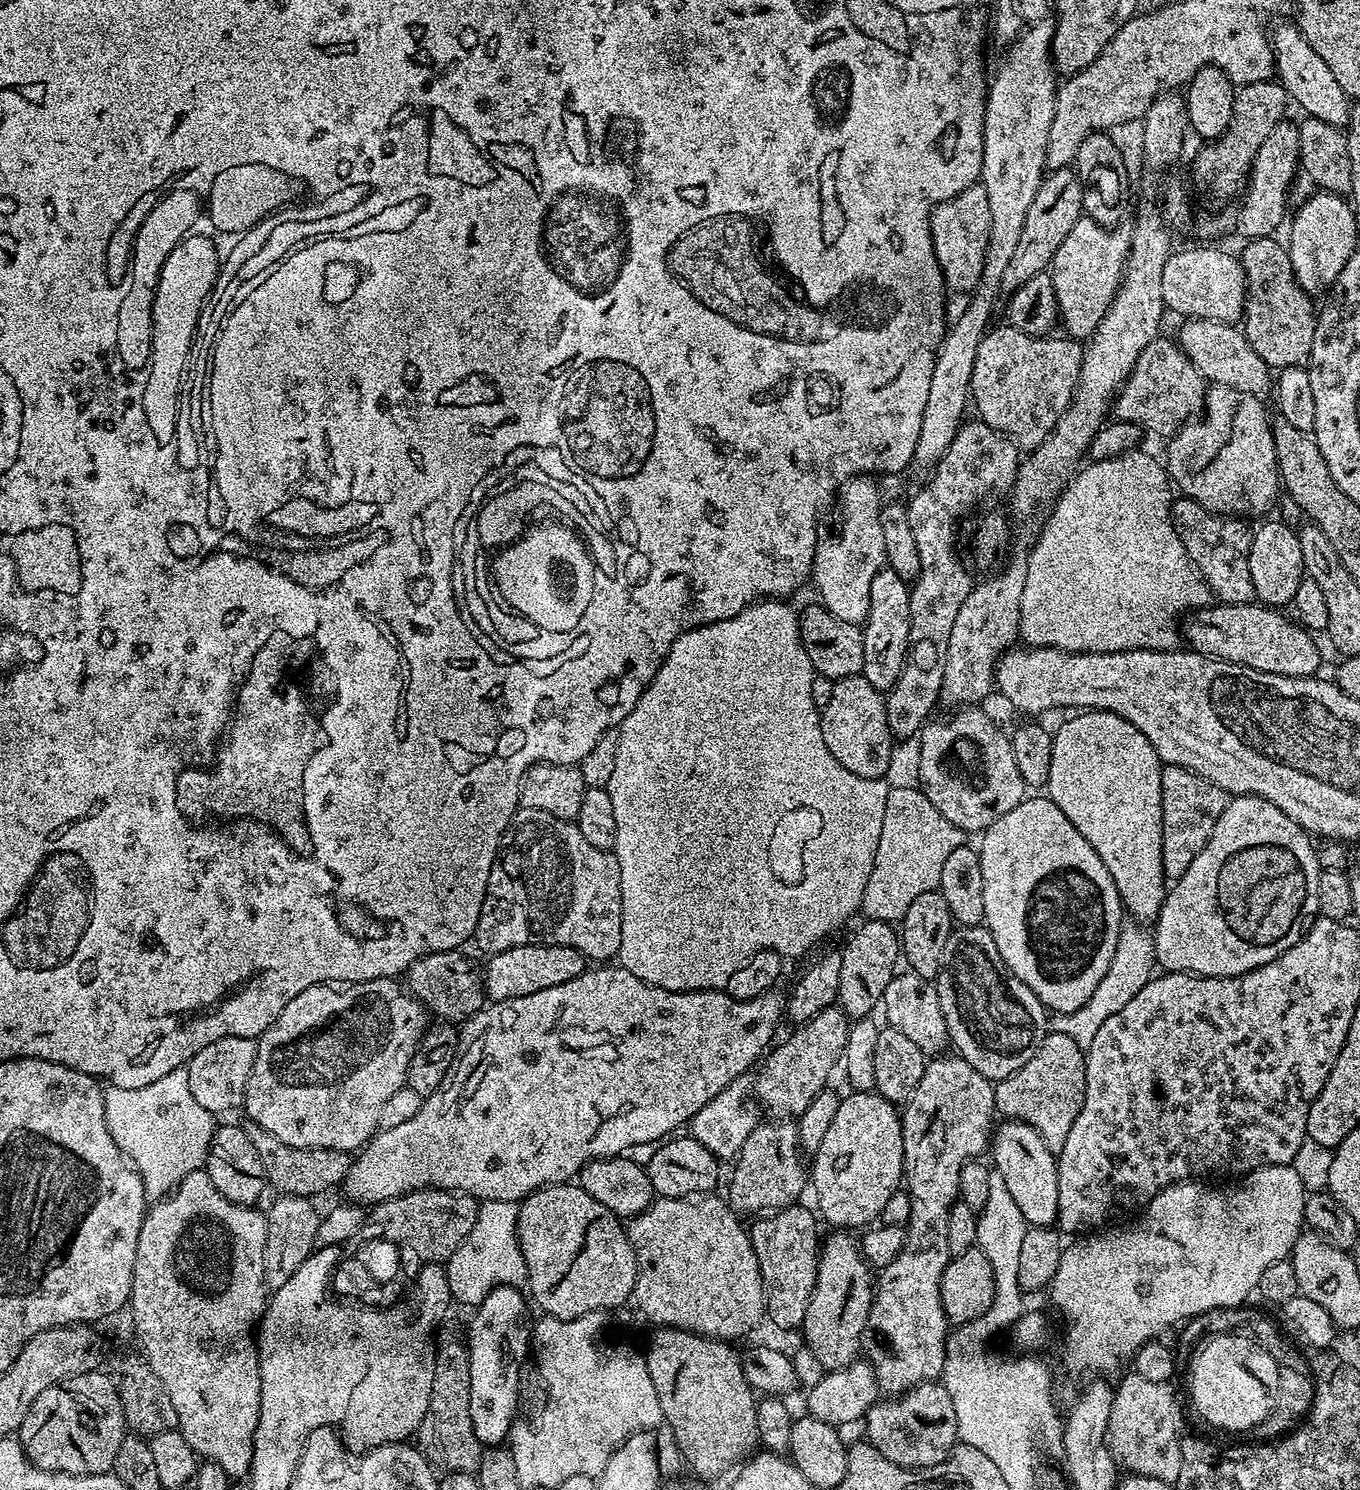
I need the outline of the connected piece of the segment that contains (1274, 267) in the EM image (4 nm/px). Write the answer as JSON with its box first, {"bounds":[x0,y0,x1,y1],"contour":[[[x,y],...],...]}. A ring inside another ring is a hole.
{"bounds":[1239,235,1318,370],"contour":[[[1275,235],[1258,236],[1247,241],[1244,253],[1239,253],[1240,265],[1244,267],[1246,287],[1244,289],[1244,314],[1242,331],[1244,337],[1254,346],[1258,358],[1266,362],[1273,370],[1289,368],[1290,366],[1307,365],[1310,358],[1310,346],[1314,346],[1314,330],[1318,315],[1317,305],[1312,305],[1313,297],[1305,292],[1296,280],[1294,266],[1290,262],[1290,254],[1283,243],[1276,241]]]}

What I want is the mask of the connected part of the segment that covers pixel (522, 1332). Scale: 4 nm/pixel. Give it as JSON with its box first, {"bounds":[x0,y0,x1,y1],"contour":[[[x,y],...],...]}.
{"bounds":[466,1284,533,1446],"contour":[[[501,1284],[490,1290],[486,1298],[475,1309],[476,1317],[466,1328],[466,1343],[470,1358],[470,1422],[474,1422],[474,1434],[481,1445],[500,1446],[509,1439],[512,1425],[517,1419],[516,1403],[520,1400],[520,1367],[530,1356],[533,1321],[528,1320],[528,1304],[525,1293],[520,1288]]]}

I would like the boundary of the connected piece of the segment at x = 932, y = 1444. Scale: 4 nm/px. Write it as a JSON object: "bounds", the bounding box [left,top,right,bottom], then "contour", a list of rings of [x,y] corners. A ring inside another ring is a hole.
{"bounds":[862,1382,958,1468],"contour":[[[940,1382],[919,1384],[895,1398],[881,1399],[868,1411],[862,1421],[862,1427],[868,1431],[867,1443],[872,1444],[874,1450],[882,1454],[882,1458],[890,1458],[894,1466],[903,1468],[938,1466],[947,1456],[951,1456],[952,1449],[958,1443],[958,1418],[954,1414],[954,1402],[950,1402],[950,1394]]]}

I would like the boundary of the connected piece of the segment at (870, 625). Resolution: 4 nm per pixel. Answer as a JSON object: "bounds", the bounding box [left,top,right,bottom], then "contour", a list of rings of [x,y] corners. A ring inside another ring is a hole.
{"bounds":[862,566,911,693],"contour":[[[886,566],[874,574],[874,583],[870,586],[870,610],[862,625],[862,675],[870,686],[882,693],[887,693],[894,682],[898,682],[898,674],[902,674],[902,666],[908,661],[911,621],[909,581],[898,578],[898,574]]]}

